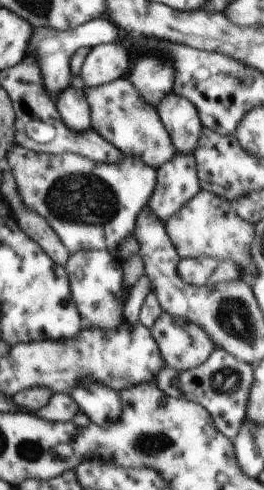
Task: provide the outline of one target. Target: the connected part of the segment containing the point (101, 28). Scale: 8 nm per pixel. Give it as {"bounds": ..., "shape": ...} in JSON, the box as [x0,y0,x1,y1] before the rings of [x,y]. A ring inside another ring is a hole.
{"bounds":[29,16,119,102],"shape":[[[104,16],[71,30],[39,29],[39,27],[34,27],[34,36],[31,37],[29,53],[35,57],[35,61],[39,65],[47,95],[57,102],[57,97],[65,89],[70,88],[73,76],[70,70],[70,61],[80,48],[87,47],[87,49],[91,49],[99,44],[117,41],[119,39],[118,31],[118,27],[114,26],[110,20],[107,21]]]}

